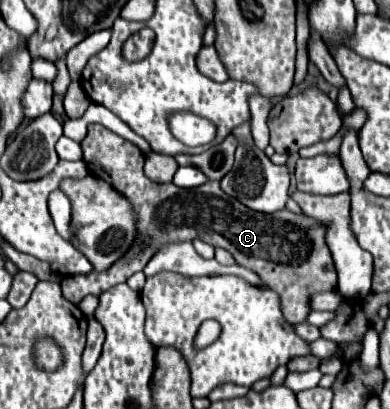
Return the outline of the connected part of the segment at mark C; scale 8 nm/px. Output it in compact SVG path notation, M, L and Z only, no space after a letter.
M88 125L88 135L82 141L82 151L84 151L84 163L88 165L88 169L100 175L104 181L110 181L110 185L122 197L130 201L136 213L136 231L138 233L130 249L116 263L112 263L106 271L64 277L62 295L70 303L78 305L86 295L102 295L110 287L118 283L126 283L128 277L132 277L136 271L142 271L146 267L146 263L152 259L152 255L160 247L170 245L170 243L180 243L180 241L194 241L194 239L200 239L212 247L226 249L236 259L238 265L254 271L260 279L264 279L264 283L280 295L280 309L288 323L304 323L306 315L310 313L308 299L312 293L336 289L336 269L334 269L334 261L330 257L328 245L324 243L324 225L318 223L316 219L306 217L306 215L296 215L288 209L276 211L272 215L252 211L244 207L238 199L232 199L230 195L226 195L220 189L218 181L206 181L204 185L192 187L192 189L180 189L174 183L154 183L144 175L144 153L140 153L140 149L134 143L128 143L126 139L120 139L116 133L108 131L104 125Z

